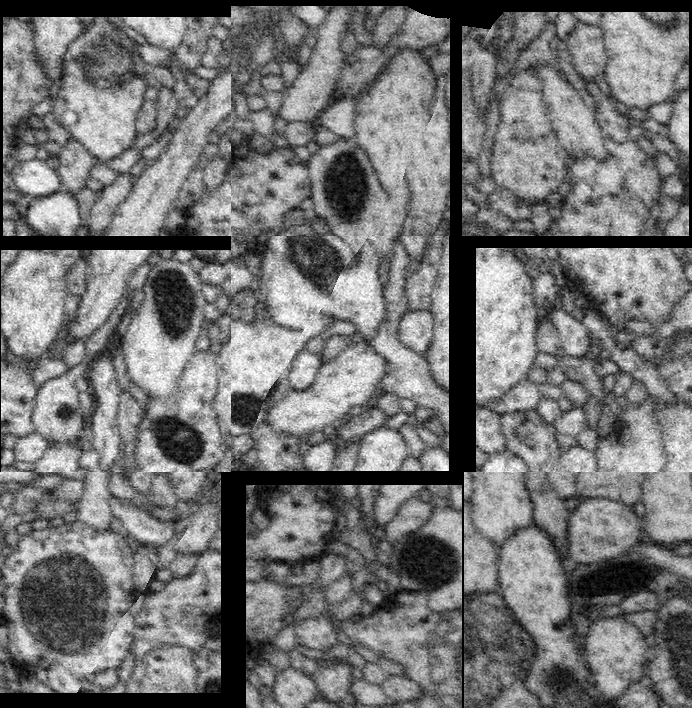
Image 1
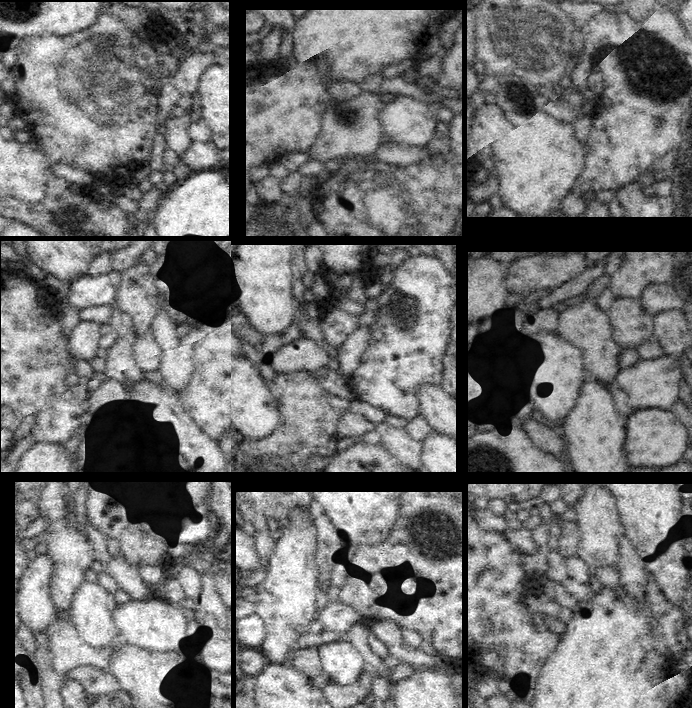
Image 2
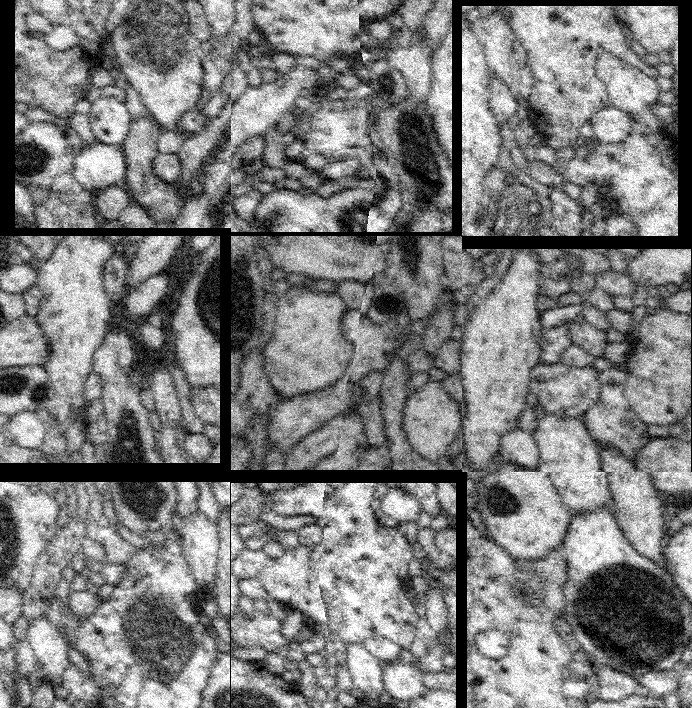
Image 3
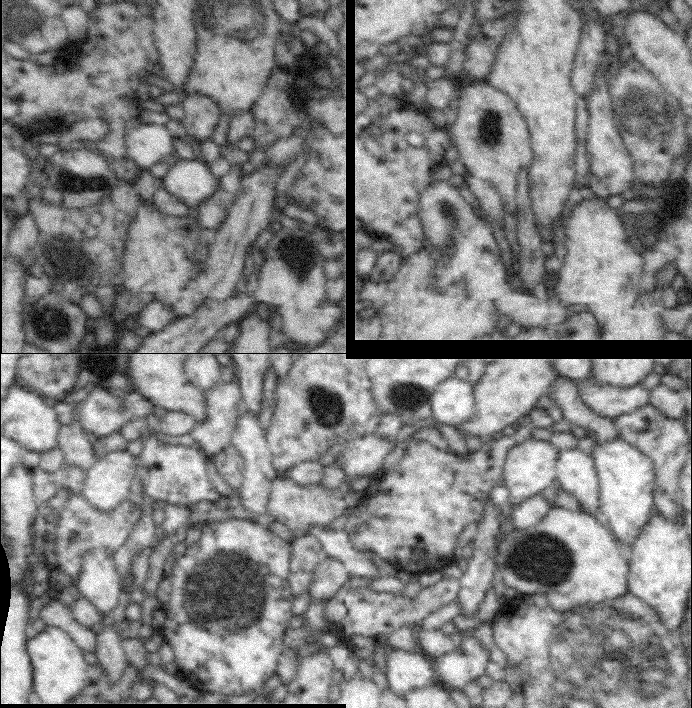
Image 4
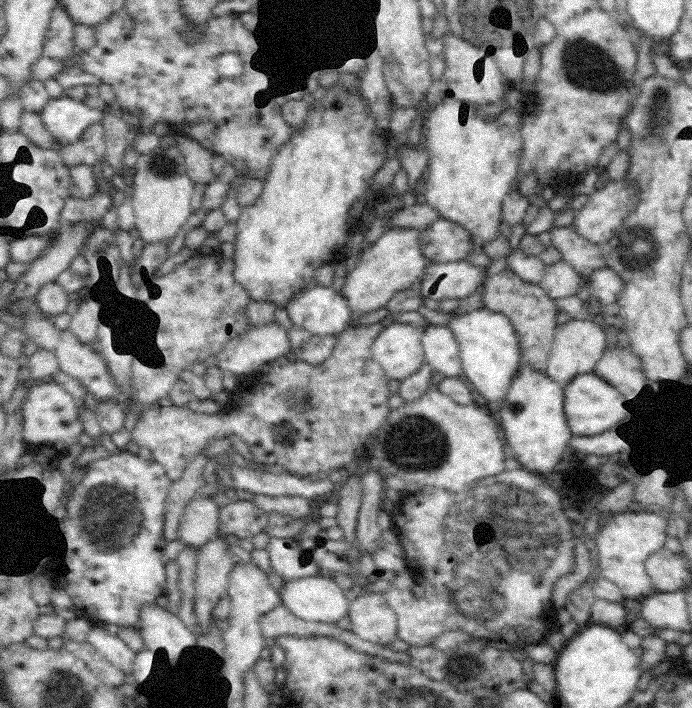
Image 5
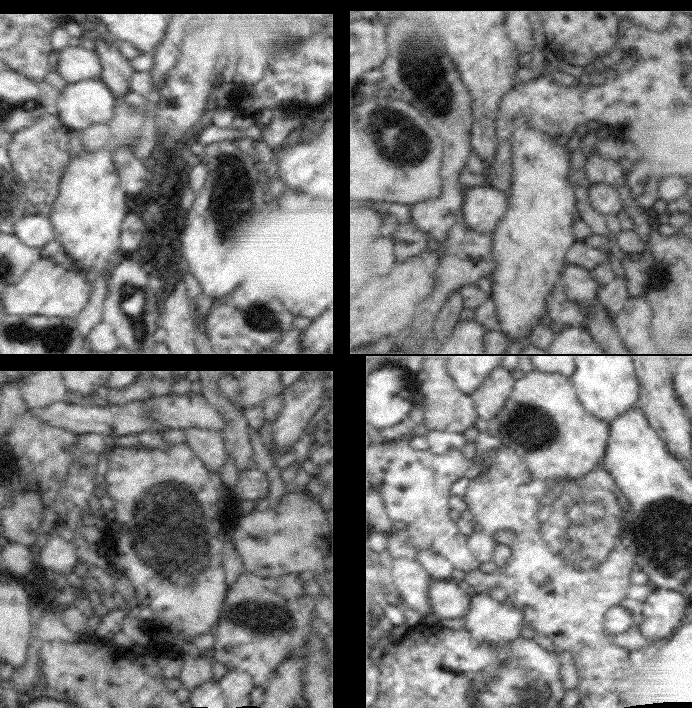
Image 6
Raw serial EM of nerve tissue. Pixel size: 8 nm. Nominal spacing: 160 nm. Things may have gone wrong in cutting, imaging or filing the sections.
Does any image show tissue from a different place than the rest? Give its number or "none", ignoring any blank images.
none

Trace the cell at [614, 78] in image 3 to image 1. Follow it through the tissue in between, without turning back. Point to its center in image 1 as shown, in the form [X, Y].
[577, 132]

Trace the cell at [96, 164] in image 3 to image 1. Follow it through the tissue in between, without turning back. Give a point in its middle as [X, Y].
[58, 214]

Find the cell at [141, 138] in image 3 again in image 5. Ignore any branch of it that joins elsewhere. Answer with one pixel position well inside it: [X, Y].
[59, 43]

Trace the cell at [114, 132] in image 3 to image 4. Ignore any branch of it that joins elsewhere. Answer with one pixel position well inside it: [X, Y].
[147, 145]

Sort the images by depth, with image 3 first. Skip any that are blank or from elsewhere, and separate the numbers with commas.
3, 6, 1, 4, 5, 2

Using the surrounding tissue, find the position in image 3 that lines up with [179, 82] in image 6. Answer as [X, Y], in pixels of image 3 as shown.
[203, 141]

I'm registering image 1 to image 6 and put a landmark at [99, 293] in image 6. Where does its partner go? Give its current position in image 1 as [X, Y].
[32, 406]

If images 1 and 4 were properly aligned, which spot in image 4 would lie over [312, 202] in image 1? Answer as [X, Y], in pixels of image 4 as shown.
[454, 167]

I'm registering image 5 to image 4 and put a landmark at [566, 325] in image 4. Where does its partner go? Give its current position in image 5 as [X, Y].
[412, 233]

